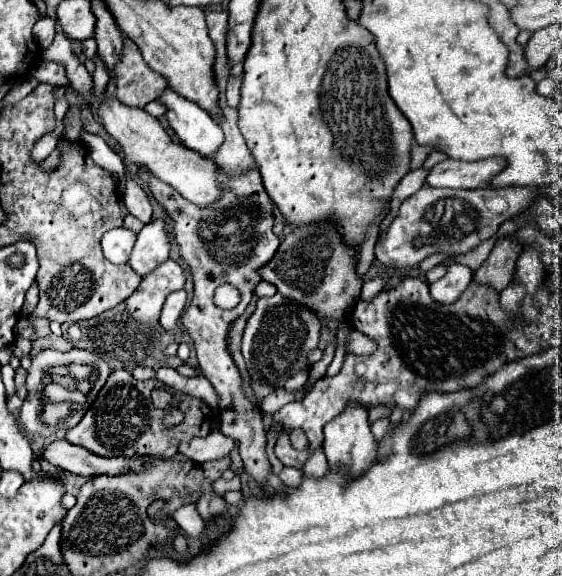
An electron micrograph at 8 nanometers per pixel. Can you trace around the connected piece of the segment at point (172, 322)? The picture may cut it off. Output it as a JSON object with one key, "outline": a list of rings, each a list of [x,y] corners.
{"outline":[[[176,290],[172,294],[168,294],[164,308],[162,308],[162,316],[160,316],[160,324],[164,326],[164,330],[176,330],[176,324],[184,312],[184,304],[186,304],[186,290]]]}

